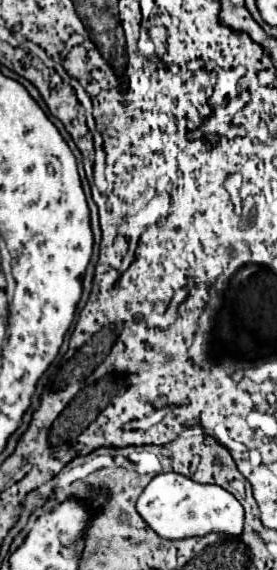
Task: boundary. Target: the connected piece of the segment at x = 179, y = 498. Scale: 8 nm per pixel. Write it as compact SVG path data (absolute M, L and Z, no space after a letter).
M181 474L155 476L139 496L136 509L141 518L167 540L207 536L211 532L241 536L245 526L245 510L231 492L215 484L197 484Z

